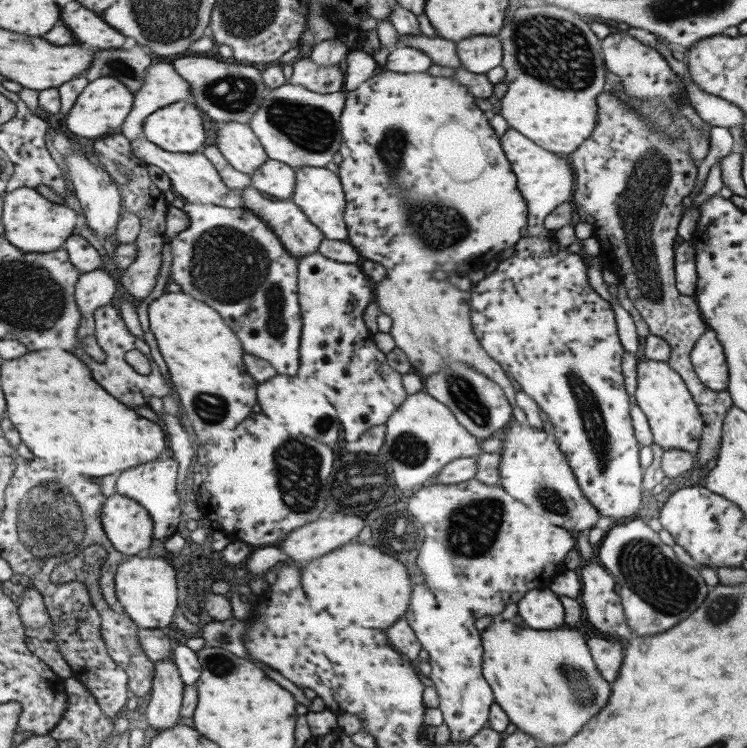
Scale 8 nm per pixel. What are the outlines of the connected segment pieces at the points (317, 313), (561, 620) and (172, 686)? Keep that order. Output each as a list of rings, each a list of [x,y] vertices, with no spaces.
[[[320,250],[300,258],[299,264],[300,305],[304,317],[301,337],[301,366],[298,377],[316,391],[326,395],[337,409],[343,428],[342,437],[355,442],[365,431],[387,424],[394,412],[408,399],[404,377],[388,363],[388,355],[371,344],[371,330],[363,320],[365,304],[374,302],[373,281],[355,264],[331,260]]]
[[[549,588],[533,589],[518,602],[524,622],[535,630],[557,630],[567,625],[566,608]]]
[[[157,661],[152,695],[144,709],[149,724],[157,731],[170,729],[179,724],[186,684],[174,661]]]

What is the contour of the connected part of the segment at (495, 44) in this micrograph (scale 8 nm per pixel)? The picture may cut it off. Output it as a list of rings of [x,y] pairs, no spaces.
[[[479,35],[456,43],[462,67],[475,74],[487,74],[503,62],[503,42],[500,35]]]

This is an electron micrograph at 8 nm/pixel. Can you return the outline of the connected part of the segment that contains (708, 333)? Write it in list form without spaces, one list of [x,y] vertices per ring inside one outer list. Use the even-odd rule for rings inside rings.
[[[709,328],[697,340],[690,350],[690,363],[701,384],[714,391],[726,390],[728,368],[720,342]]]

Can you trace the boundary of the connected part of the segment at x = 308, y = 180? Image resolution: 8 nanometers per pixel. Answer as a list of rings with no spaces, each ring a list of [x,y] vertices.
[[[304,166],[296,169],[296,192],[292,200],[304,209],[309,220],[313,221],[331,240],[348,241],[348,223],[344,214],[348,201],[340,175],[325,167]]]

